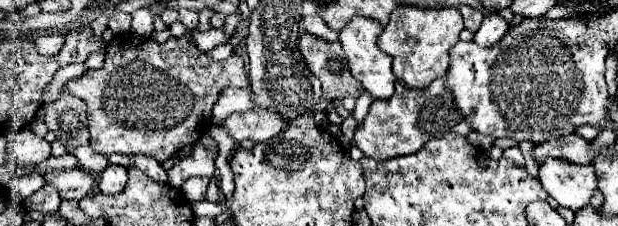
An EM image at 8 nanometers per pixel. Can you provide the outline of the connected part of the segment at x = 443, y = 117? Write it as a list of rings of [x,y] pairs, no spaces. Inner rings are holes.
[[[444,77],[432,81],[428,89],[414,91],[406,83],[396,81],[396,91],[390,99],[382,101],[376,99],[364,121],[354,131],[354,145],[362,149],[366,157],[372,157],[376,161],[386,161],[392,157],[402,157],[416,153],[430,137],[440,137],[452,131],[456,123],[460,123],[464,117],[452,107],[452,97],[448,95],[444,87]]]

